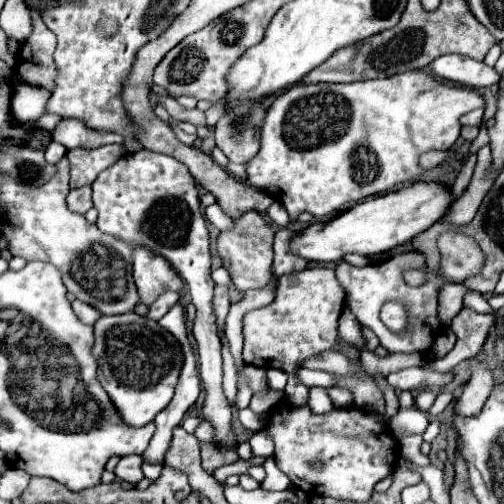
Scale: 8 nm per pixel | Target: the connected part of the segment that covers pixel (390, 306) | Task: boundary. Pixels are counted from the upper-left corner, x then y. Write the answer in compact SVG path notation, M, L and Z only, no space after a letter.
M388 302L382 308L382 322L392 332L404 332L406 330L406 308L398 302Z

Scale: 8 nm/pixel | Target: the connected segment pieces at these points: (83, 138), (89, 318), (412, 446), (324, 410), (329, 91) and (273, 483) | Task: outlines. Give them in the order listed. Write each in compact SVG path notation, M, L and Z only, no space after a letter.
M62 120L52 130L52 140L64 144L68 150L72 148L98 148L104 144L122 144L124 138L114 132L98 132L80 124L80 120Z
M74 300L74 302L72 302L72 308L74 308L74 314L76 314L84 324L96 324L96 320L100 320L100 316L102 316L96 308L92 308L92 306L88 306L88 304L80 302L80 300Z
M422 435L407 436L399 442L399 448L402 456L416 465L424 467L430 465L431 463L428 456L422 454L420 450L422 442Z
M310 388L310 394L308 394L308 406L312 408L314 414L328 414L334 406L332 406L332 400L328 396L328 392L324 388Z
M424 70L352 84L294 84L288 92L276 96L268 108L260 152L248 162L248 184L266 190L284 204L290 222L296 222L302 212L326 218L352 202L380 196L398 184L424 178L426 170L418 166L420 154L452 148L460 138L460 116L474 108L486 108L482 94L460 84L448 86Z
M273 456L268 457L263 464L266 477L261 483L261 488L266 491L283 491L290 485L290 480L276 465Z

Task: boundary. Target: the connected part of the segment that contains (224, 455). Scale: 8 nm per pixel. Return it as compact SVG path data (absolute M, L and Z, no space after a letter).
M201 442L200 451L201 464L209 474L212 474L216 468L220 468L224 464L232 464L232 462L238 460L236 450L220 452L220 448L216 448L216 444L212 444L212 442Z

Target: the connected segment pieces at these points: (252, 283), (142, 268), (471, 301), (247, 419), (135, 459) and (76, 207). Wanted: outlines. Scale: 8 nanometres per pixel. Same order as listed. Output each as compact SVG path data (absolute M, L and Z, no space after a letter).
M246 212L236 220L232 232L222 232L218 238L218 254L222 260L230 262L230 276L238 290L246 292L250 288L264 288L270 282L270 266L272 266L272 244L274 244L274 228L264 220L258 212Z
M148 248L134 250L134 282L140 302L150 306L164 292L182 292L184 282L172 266Z
M466 292L464 294L464 306L466 308L472 308L472 310L476 310L476 312L482 312L482 314L492 314L492 308L488 306L488 302L484 300L484 296L482 294L478 294L478 292Z
M244 408L244 410L240 410L240 412L238 412L238 420L242 422L242 426L244 426L244 428L248 428L248 430L254 430L254 432L262 430L262 428L264 428L264 424L266 424L264 416L256 416L256 414L254 414L250 408Z
M130 454L130 456L124 456L120 458L114 474L120 478L120 480L126 480L126 482L132 482L132 484L138 484L144 474L142 474L142 460L138 454Z
M92 186L70 190L68 208L72 208L78 214L86 214L92 208Z

